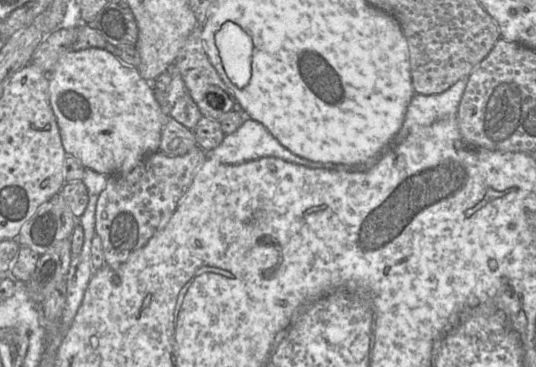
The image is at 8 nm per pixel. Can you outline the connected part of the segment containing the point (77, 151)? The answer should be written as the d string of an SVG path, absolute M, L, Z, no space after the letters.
M101 48L69 50L56 63L49 76L50 105L57 119L63 148L81 161L85 168L114 175L135 168L146 156L159 151L164 111L151 82L141 77L137 67L123 63Z

